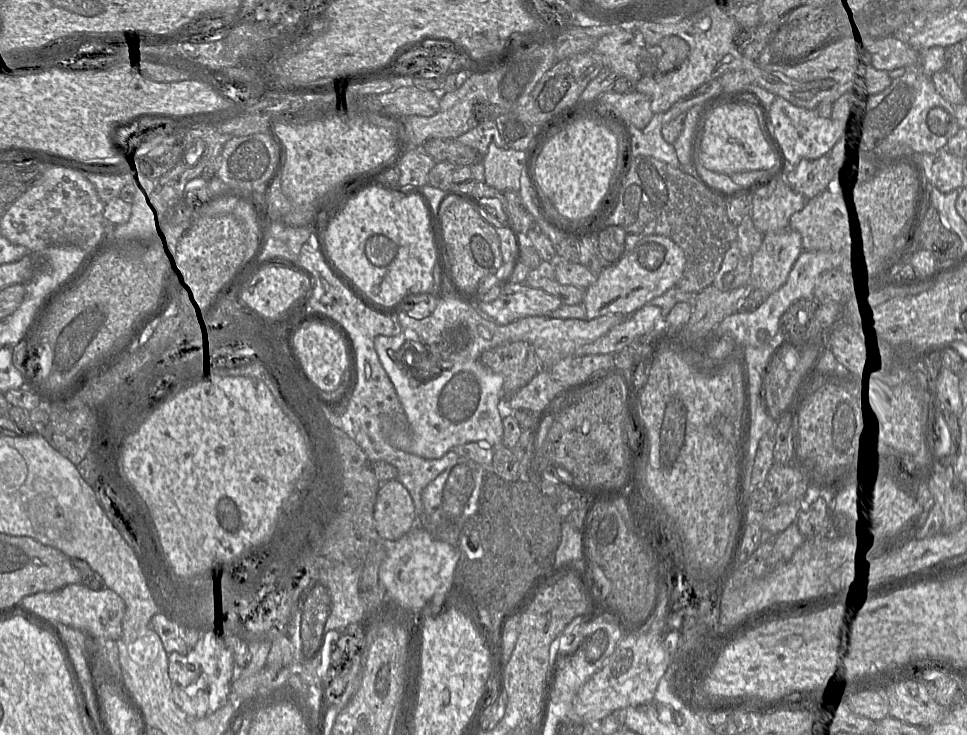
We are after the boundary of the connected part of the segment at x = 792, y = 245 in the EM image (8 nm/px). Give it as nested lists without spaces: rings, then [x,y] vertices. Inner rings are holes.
[[[790,228],[765,234],[759,250],[750,259],[750,286],[767,295],[779,290],[802,251],[800,234]]]

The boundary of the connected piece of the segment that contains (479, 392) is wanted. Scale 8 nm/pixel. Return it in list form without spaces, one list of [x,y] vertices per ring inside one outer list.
[[[402,331],[394,336],[377,336],[374,346],[409,421],[408,430],[393,430],[389,437],[389,443],[393,447],[426,459],[438,459],[454,447],[469,442],[491,447],[502,442],[504,416],[502,399],[504,378],[502,375],[485,367],[478,359],[454,364],[450,369],[435,375],[434,378],[418,379],[418,372],[405,365],[405,355],[412,350],[406,350],[405,334]]]

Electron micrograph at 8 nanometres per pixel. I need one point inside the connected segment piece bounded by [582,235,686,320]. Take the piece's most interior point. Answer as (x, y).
(655, 264)

